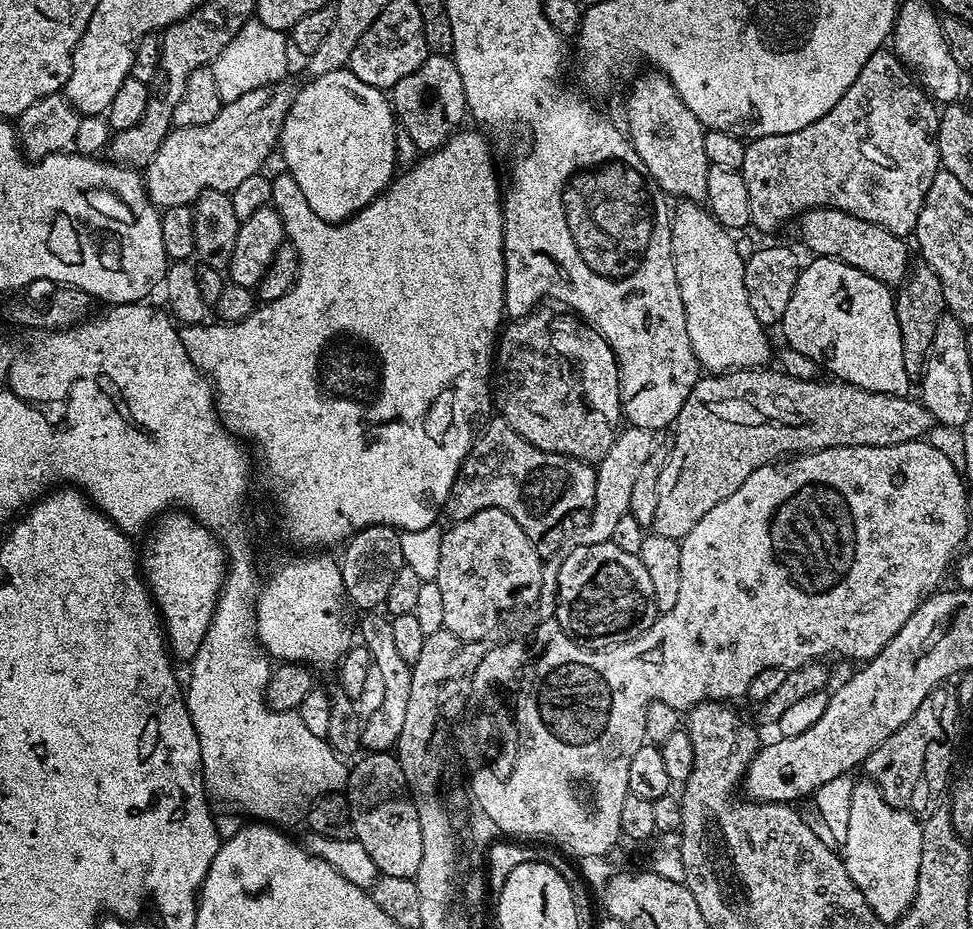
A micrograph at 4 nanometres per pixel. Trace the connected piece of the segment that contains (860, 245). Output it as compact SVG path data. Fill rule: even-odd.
M811 208L799 217L800 240L812 251L813 257L828 256L831 260L841 260L862 274L878 278L878 282L889 286L899 286L908 278L910 259L908 260L909 241L896 236L877 224L854 218L837 208Z

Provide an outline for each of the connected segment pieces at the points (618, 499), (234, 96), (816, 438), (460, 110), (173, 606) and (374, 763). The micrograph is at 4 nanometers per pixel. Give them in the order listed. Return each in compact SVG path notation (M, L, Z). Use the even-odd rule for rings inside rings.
M625 427L617 435L614 446L606 450L606 454L595 465L596 469L596 499L592 501L588 520L588 529L582 536L585 544L601 544L611 540L617 529L618 522L623 516L629 515L630 494L634 491L634 481L637 478L638 470L641 469L646 458L650 458L654 441L653 433L647 428Z
M259 22L247 24L210 65L221 101L237 100L252 90L279 85L288 72L288 48L290 52L290 40L285 33L270 30L270 26Z
M767 367L742 368L739 372L708 374L697 380L695 386L690 390L682 410L676 415L676 423L674 425L676 437L673 438L672 444L670 443L670 451L662 474L658 474L658 508L654 510L654 522L651 527L651 531L655 535L674 538L679 541L683 540L686 534L690 534L690 530L694 530L694 525L706 513L714 510L714 506L718 506L718 502L722 502L722 498L730 498L730 494L734 494L734 490L738 490L738 486L742 486L742 482L746 482L746 478L750 478L750 474L754 474L754 470L779 461L781 458L795 458L806 452L817 452L818 450L837 448L838 446L874 446L875 448L886 446L889 448L890 446L898 446L902 442L910 442L911 440L927 437L929 435L927 432L934 428L930 410L926 410L926 406L920 403L919 399L912 398L912 400L908 400L909 397L907 395L887 396L881 392L867 392L864 388L859 388L853 384L845 384L835 378L795 380L786 375L785 372L779 370L768 371Z
M429 54L422 62L422 66L414 72L402 78L390 90L390 103L399 127L413 140L413 146L421 153L433 152L442 147L453 134L461 131L460 124L469 115L466 102L466 90L462 86L462 74L458 74L458 66L451 56L434 56Z
M191 514L172 515L165 515L155 525L156 533L149 538L148 545L142 548L142 575L156 602L171 655L177 661L188 662L200 649L200 643L204 641L204 635L212 624L212 616L216 613L216 604L220 601L226 579L226 553L216 533L196 517Z
M391 751L368 752L356 761L356 765L351 765L346 785L348 809L352 819L351 835L358 842L362 842L366 854L374 858L374 866L378 866L381 876L413 878L418 865L422 863L422 826L418 826L418 810L414 806L412 795L408 793L408 783L402 774L402 766Z

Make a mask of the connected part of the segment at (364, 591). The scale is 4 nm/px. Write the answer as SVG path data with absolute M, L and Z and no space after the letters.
M385 524L363 528L343 545L344 557L338 560L338 580L342 592L349 596L360 610L376 610L390 594L390 585L400 568L405 567L400 532Z

